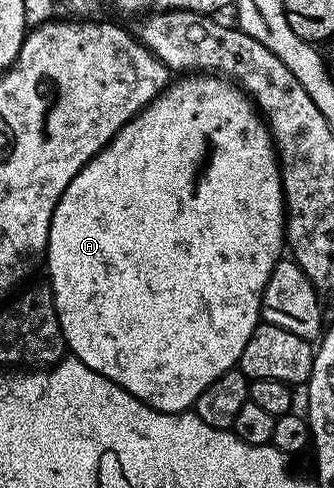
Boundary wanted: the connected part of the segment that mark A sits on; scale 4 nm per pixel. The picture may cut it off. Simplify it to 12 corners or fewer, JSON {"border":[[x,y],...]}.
{"border":[[182,75],[68,183],[67,350],[161,413],[283,260],[274,138]]}

